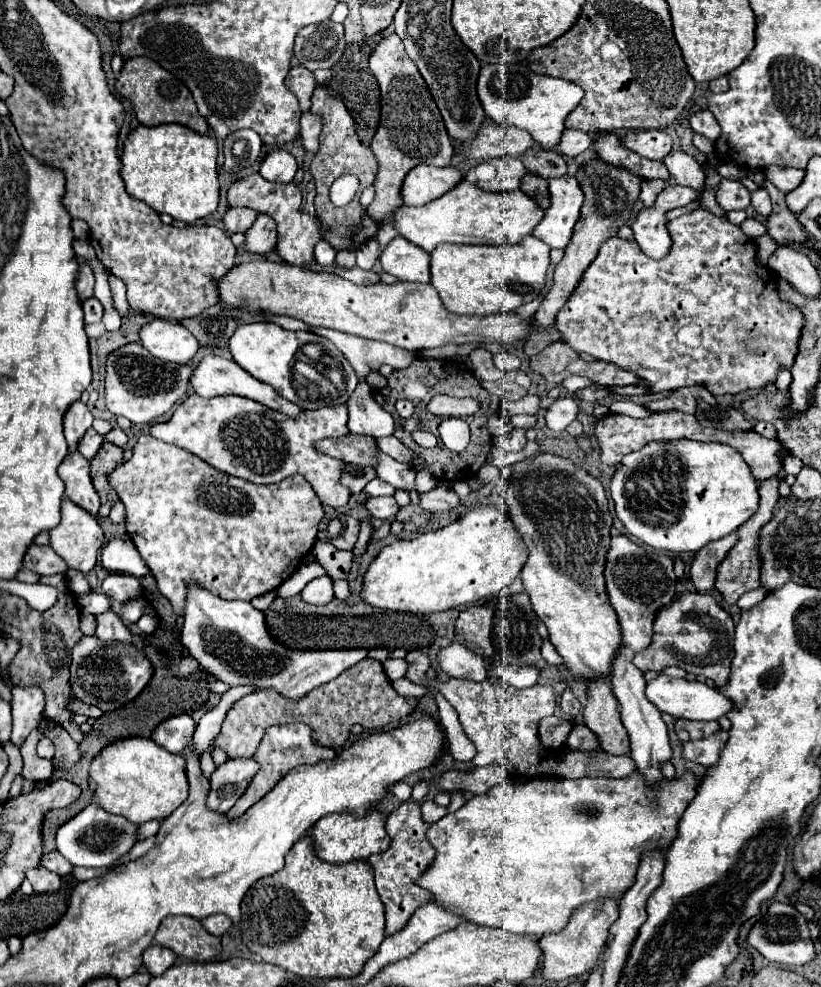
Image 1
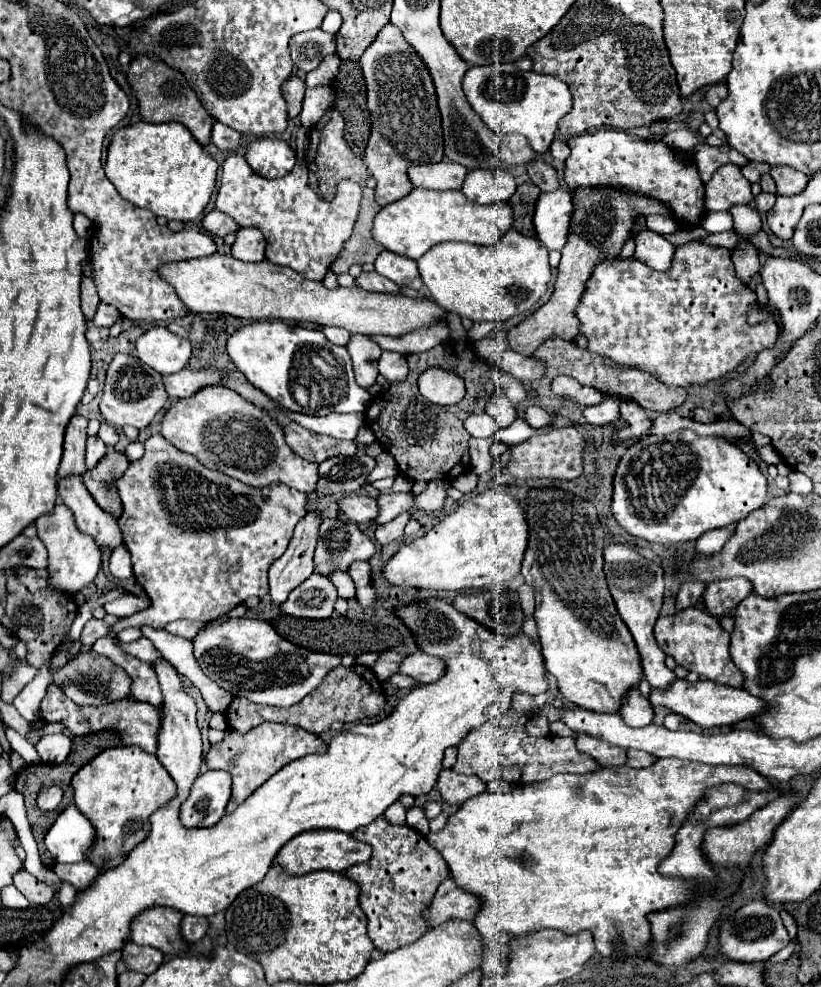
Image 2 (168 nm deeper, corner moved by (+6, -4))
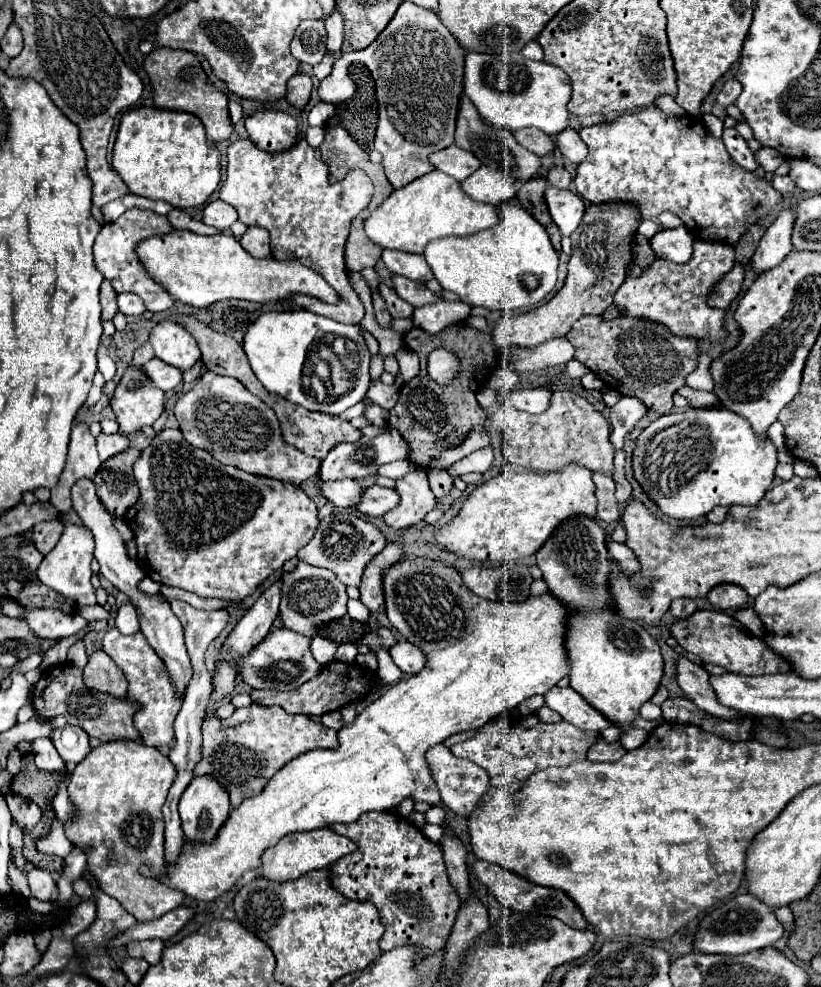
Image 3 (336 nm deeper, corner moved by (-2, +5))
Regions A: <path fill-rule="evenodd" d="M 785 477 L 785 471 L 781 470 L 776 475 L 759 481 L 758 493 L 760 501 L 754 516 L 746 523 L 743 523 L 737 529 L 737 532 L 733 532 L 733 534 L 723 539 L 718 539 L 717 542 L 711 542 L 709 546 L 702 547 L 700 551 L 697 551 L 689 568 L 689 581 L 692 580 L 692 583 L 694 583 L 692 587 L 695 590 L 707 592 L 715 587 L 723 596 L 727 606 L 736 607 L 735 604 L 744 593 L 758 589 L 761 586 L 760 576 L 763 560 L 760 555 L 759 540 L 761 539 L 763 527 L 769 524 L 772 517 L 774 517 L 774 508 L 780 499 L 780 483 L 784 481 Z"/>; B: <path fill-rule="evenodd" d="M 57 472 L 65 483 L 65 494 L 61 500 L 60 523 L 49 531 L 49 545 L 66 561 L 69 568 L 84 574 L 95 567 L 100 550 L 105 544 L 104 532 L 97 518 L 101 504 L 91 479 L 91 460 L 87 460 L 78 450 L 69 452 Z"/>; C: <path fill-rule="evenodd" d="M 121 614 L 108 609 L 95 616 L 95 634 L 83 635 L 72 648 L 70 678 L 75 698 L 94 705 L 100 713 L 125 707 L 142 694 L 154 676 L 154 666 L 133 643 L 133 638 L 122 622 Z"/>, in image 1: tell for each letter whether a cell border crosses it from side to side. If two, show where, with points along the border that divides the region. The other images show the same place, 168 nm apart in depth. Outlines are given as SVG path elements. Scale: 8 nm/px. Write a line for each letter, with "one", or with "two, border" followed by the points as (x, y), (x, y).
A: two, border (737, 532), (737, 541), (716, 567), (715, 586)
B: two, border (64, 496), (80, 506), (96, 516)
C: two, border (95, 633), (102, 640), (116, 639), (131, 642)

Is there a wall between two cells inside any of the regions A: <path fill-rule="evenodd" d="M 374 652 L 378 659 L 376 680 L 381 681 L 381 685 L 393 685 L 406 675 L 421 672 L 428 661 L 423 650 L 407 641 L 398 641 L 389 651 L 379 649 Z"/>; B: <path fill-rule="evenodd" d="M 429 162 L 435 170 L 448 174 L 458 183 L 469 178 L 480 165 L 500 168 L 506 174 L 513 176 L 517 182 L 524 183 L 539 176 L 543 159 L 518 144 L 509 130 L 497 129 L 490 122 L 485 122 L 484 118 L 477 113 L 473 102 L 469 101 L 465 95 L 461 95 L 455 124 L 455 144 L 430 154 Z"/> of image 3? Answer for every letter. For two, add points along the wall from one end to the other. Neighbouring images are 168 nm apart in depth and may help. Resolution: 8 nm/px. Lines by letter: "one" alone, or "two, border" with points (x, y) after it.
A: two, border (389, 651), (391, 660), (405, 675)
B: two, border (454, 144), (470, 151), (481, 164)

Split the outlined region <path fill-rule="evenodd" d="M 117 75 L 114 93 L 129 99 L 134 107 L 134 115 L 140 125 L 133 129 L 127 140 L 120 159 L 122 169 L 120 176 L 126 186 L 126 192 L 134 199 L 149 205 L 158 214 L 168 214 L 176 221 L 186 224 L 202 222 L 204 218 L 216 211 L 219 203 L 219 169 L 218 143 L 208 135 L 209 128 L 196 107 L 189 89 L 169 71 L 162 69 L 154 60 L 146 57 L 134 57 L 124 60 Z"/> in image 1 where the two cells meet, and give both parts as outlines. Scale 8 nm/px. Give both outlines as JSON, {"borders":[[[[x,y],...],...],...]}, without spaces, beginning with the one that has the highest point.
{"borders":[[[[134,57],[124,60],[120,73],[117,75],[114,93],[129,99],[134,107],[134,115],[140,125],[147,127],[177,123],[201,133],[208,134],[209,128],[196,107],[189,89],[169,71],[162,69],[154,60],[146,57]]],[[[177,123],[162,124],[147,127],[139,125],[129,134],[124,142],[120,159],[122,169],[120,176],[126,186],[126,192],[134,199],[149,205],[158,214],[168,214],[176,221],[186,224],[202,222],[204,218],[216,211],[219,203],[219,169],[218,143],[208,134],[201,135],[184,125]]]]}

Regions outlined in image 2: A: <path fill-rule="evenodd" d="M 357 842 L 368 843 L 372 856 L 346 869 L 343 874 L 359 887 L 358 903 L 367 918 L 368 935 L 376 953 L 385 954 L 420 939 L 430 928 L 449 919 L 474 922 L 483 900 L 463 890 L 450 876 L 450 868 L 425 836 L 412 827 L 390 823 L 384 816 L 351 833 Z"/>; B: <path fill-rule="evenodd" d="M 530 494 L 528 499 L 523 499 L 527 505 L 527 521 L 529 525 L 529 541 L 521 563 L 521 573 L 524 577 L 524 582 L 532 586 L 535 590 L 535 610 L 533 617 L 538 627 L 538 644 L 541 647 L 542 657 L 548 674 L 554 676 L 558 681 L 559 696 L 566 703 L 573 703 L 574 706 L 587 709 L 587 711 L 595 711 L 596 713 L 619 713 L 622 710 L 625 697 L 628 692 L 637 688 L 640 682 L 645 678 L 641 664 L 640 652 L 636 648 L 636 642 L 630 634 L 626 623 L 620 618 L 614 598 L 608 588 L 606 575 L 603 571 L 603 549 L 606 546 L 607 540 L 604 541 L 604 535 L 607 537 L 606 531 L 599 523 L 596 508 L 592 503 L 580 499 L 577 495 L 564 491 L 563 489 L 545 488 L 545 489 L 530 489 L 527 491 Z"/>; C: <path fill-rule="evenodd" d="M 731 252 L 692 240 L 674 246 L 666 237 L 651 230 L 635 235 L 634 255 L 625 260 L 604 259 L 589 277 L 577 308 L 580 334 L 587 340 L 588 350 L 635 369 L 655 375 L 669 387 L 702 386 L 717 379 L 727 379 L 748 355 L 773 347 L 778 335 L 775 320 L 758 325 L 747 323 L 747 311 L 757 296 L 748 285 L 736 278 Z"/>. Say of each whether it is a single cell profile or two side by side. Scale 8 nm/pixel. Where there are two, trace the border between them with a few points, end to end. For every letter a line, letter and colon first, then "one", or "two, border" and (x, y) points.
A: two, border (449, 876), (437, 887), (429, 906), (423, 913), (424, 918), (431, 927)
B: one
C: two, border (676, 247), (671, 264), (666, 270), (662, 271), (653, 269), (632, 256)

